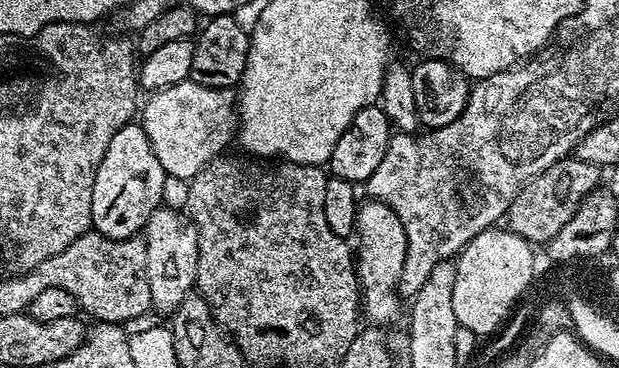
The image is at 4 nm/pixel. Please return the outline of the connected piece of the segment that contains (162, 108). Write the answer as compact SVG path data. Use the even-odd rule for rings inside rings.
M186 81L152 92L148 98L146 103L144 100L139 122L147 133L147 141L151 141L151 149L155 149L155 157L159 157L159 165L163 165L170 180L193 179L195 173L202 171L228 148L225 146L229 142L234 142L239 120L232 90Z

